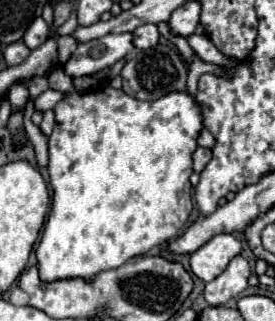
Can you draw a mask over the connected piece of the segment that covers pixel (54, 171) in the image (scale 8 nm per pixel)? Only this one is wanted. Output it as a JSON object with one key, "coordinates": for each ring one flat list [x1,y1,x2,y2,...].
{"coordinates":[[63,69,51,71,47,79,49,79,51,89,65,91,65,101,61,101,61,105,55,105,55,109,53,109,57,123,49,137,49,167,47,167,49,177,51,177,51,187,53,187,53,205,51,205,51,213,45,223,39,247,37,247,39,273,41,273,43,281,55,281,55,279,65,279,65,277,91,279,103,269,121,267,125,261,129,261,129,257,147,255,147,253,155,251,157,247,161,247,163,243,167,243,169,239,173,239,175,235,181,233,181,229,193,209,189,177,193,173,193,153,197,149,197,137,203,131,203,113,201,113,201,105,189,95,189,91,173,91,155,101,139,101,135,97,129,97,121,89,113,89,113,87,105,87,105,89,93,91,93,93,79,93,79,91,75,91,71,77,65,75]]}

